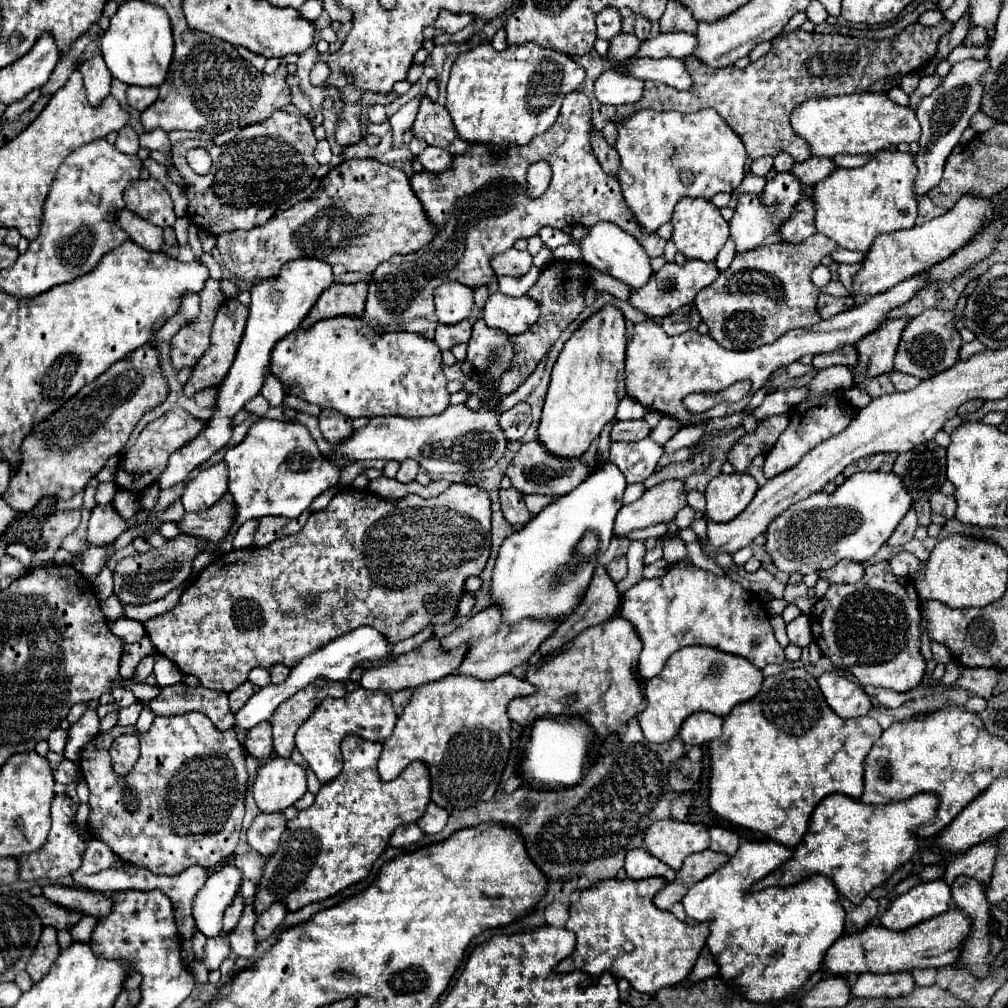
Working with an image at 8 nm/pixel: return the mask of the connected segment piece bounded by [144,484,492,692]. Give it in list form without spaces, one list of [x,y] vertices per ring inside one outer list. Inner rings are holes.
[[[450,484],[450,488],[446,492],[442,492],[436,498],[430,498],[430,500],[410,494],[406,498],[392,500],[392,502],[378,498],[370,490],[358,490],[358,488],[338,490],[338,494],[332,498],[332,502],[324,510],[312,512],[306,526],[298,534],[276,540],[274,544],[270,544],[266,548],[252,546],[252,548],[242,548],[242,550],[232,550],[232,552],[220,554],[208,568],[204,568],[200,572],[200,576],[182,594],[180,602],[170,612],[144,622],[146,634],[152,640],[156,652],[170,658],[180,668],[182,674],[192,674],[202,682],[202,686],[212,688],[212,690],[222,690],[222,692],[232,692],[234,688],[244,684],[248,678],[248,672],[256,666],[270,670],[274,664],[284,664],[284,666],[292,668],[306,654],[312,654],[312,652],[324,648],[328,642],[352,632],[358,626],[372,626],[378,632],[384,632],[384,636],[388,636],[388,640],[392,640],[392,644],[396,644],[400,640],[406,640],[406,638],[422,632],[426,626],[442,626],[442,624],[450,624],[456,620],[456,612],[458,612],[460,598],[464,594],[466,578],[478,576],[490,558],[490,548],[492,548],[490,514],[492,514],[492,510],[490,510],[488,492],[478,486],[472,486],[472,484]]]

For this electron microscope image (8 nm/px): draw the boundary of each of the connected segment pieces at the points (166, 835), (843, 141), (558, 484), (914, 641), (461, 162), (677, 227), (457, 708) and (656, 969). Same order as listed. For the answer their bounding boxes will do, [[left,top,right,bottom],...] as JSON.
[[80,712,248,876],[790,92,920,158],[506,442,588,498],[810,562,924,692],[362,92,666,338],[672,198,730,262],[378,674,536,810],[566,878,710,994]]

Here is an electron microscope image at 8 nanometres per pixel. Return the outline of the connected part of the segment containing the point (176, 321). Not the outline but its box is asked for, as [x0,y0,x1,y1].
[150,294,198,346]

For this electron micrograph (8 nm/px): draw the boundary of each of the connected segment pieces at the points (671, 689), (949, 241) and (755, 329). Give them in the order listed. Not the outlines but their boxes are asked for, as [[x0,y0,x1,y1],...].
[[638,646,764,742],[850,194,1000,298],[694,234,836,350]]

